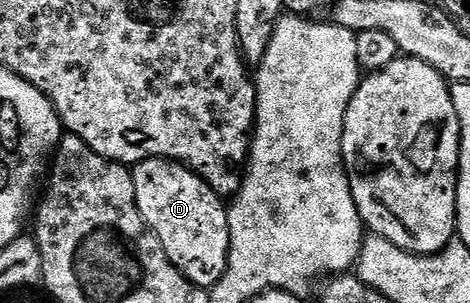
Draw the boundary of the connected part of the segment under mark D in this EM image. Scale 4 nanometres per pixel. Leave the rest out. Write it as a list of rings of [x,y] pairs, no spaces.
[[[151,158],[135,163],[132,179],[136,181],[136,200],[140,211],[158,240],[162,240],[162,248],[166,248],[173,264],[195,286],[216,286],[226,272],[230,252],[225,199],[183,162],[172,162],[168,158]]]

